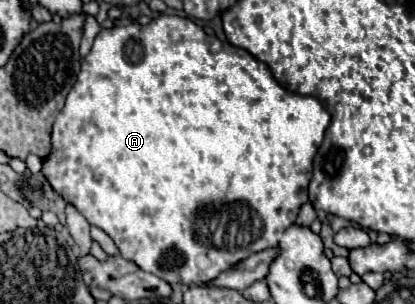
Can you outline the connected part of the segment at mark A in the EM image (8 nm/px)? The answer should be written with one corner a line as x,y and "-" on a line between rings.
160,16
146,26
114,26
104,28
96,36
94,46
82,60
82,70
66,96
66,104
54,120
52,150
48,158
44,158
42,162
42,174
46,176
52,190
64,198
64,202
72,204
80,214
84,214
90,226
104,230
114,240
114,244
120,250
120,256
134,262
140,270
166,280
168,284
200,286
216,280
222,272
236,268
248,256
278,246
282,234
296,222
300,206
308,202
312,160
324,140
328,124
330,114
314,96
302,96
282,88
274,80
270,68
264,62
256,60
250,52
244,52
242,48
236,48
228,42
220,42
216,36
208,36
200,26
196,26
188,18

